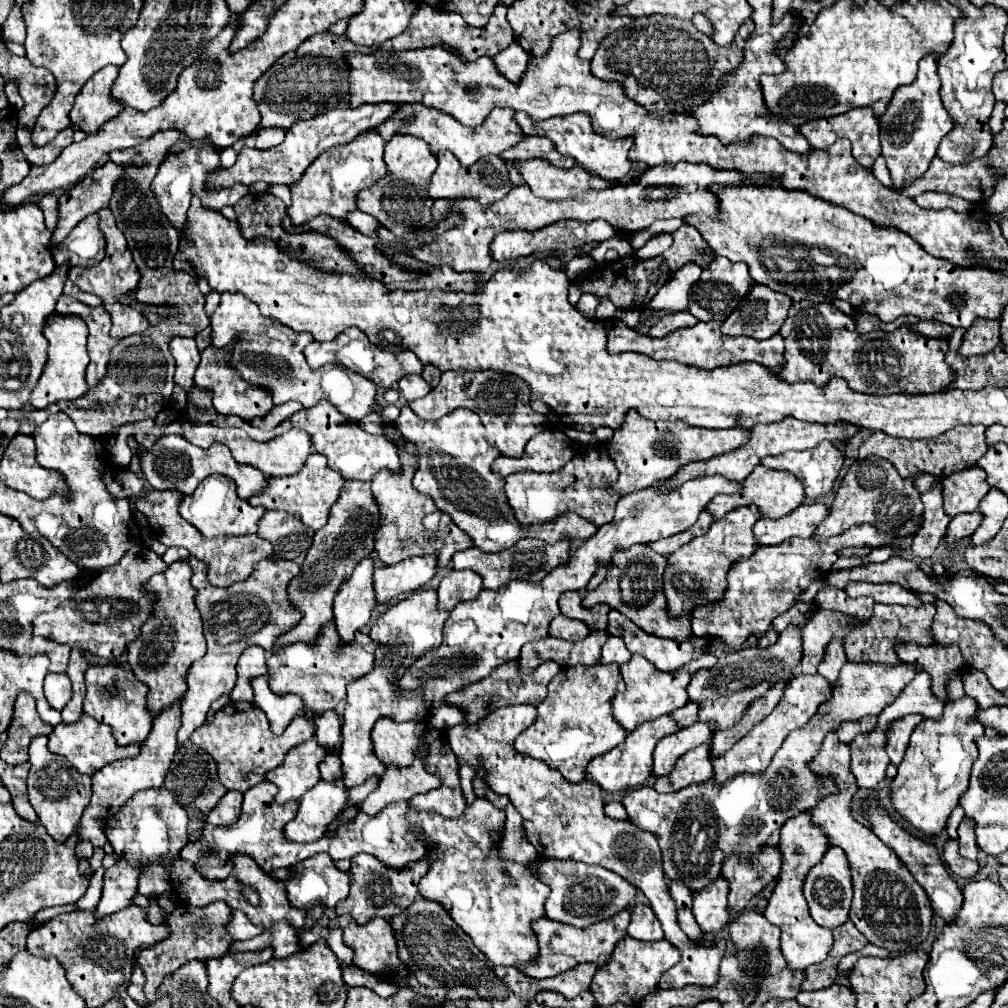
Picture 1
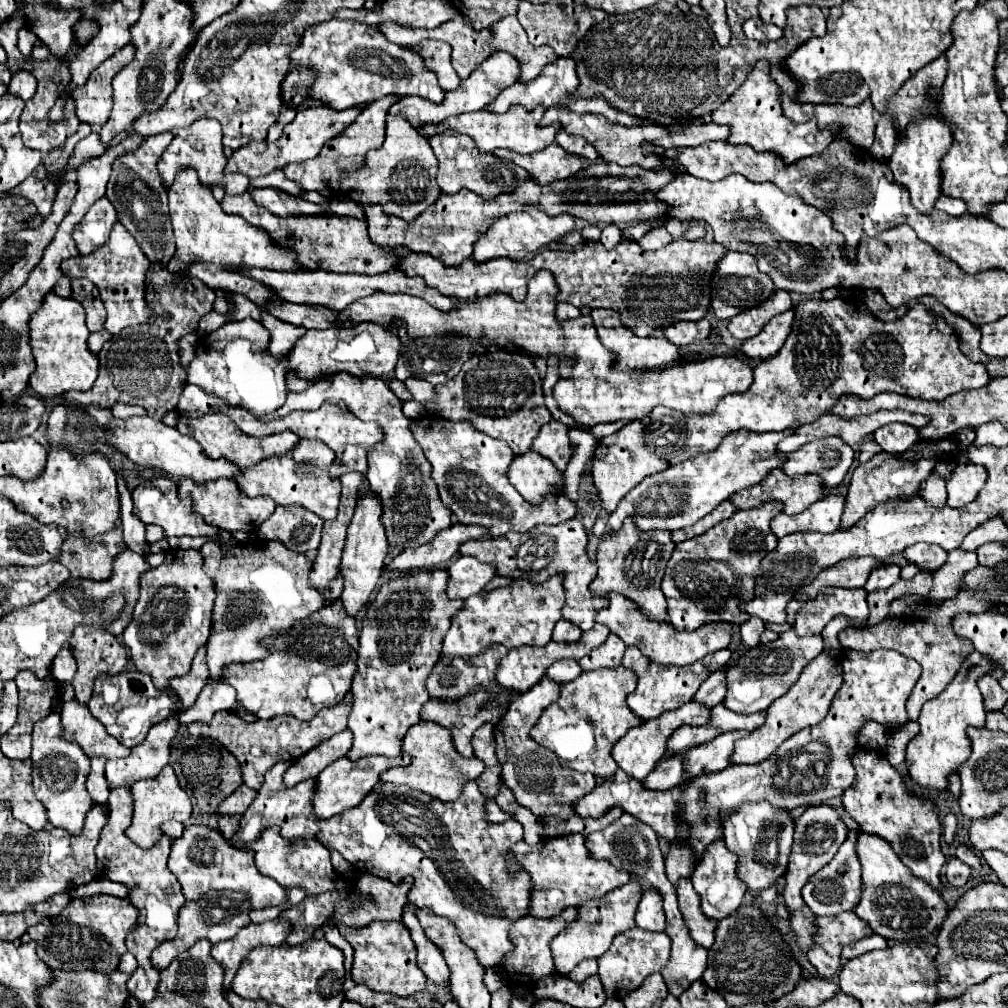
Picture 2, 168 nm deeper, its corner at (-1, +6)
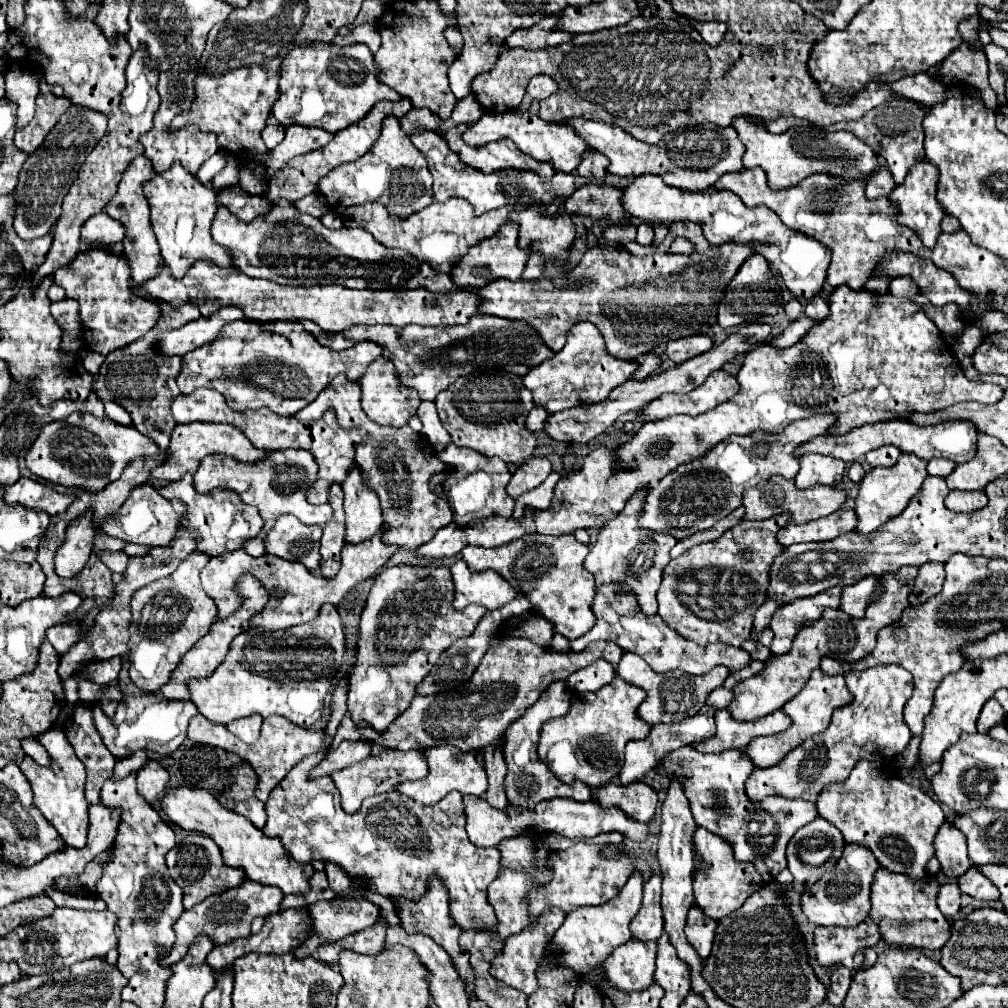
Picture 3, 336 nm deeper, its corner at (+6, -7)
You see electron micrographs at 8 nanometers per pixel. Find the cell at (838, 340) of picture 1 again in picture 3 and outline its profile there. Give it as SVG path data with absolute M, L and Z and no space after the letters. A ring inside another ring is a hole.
M861 290L857 292L857 300L837 298L835 302L851 302L851 308L833 310L791 348L757 346L747 352L737 374L741 390L733 400L701 416L671 416L657 422L643 422L633 438L617 448L597 446L585 456L577 472L561 476L563 480L555 486L551 506L537 510L533 520L529 520L529 508L525 508L523 520L479 520L465 528L449 524L441 528L433 540L417 548L417 554L441 560L459 554L469 544L497 548L523 534L559 536L579 528L601 528L625 508L627 500L639 488L653 486L677 466L705 456L713 450L713 444L733 434L745 436L755 430L777 434L793 420L815 414L835 416L829 434L845 434L849 428L863 424L891 418L905 420L911 412L929 414L967 400L981 404L1001 400L1001 386L973 382L963 374L943 334L925 316L923 308L909 298L893 300L893 296L885 294L879 296L879 306L873 306L873 294Z

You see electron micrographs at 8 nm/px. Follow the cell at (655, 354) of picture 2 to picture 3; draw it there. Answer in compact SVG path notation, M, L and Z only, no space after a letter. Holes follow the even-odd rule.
M579 322L571 328L563 350L559 350L553 358L541 362L537 368L529 370L523 378L523 384L533 392L533 402L537 406L545 406L547 412L553 414L577 406L579 402L595 404L605 400L613 388L633 376L637 366L637 360L623 360L611 356L595 324Z

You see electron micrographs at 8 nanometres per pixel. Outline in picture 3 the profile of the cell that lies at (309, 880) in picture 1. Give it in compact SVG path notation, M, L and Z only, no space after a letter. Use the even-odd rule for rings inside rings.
M175 788L169 790L163 798L163 810L165 814L183 830L189 832L201 832L215 840L215 844L221 848L223 860L229 866L243 868L247 872L249 880L255 880L259 884L271 884L283 890L283 894L305 894L311 890L309 880L313 876L313 866L301 868L299 862L295 862L283 848L281 840L277 837L265 836L259 828L255 828L245 816L239 816L227 808L223 808L209 792L201 788Z

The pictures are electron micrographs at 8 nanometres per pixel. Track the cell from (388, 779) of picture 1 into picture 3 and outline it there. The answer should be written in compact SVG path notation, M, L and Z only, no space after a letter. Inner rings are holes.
M435 746L435 748L425 748L423 750L423 758L427 762L429 774L421 780L415 782L401 782L397 786L397 790L405 796L409 796L411 800L415 800L417 804L423 806L431 806L437 804L447 792L451 790L459 790L461 794L475 794L481 796L487 790L487 776L485 770L481 766L477 766L477 760L473 756L473 752L457 752L457 748L449 748L449 746Z

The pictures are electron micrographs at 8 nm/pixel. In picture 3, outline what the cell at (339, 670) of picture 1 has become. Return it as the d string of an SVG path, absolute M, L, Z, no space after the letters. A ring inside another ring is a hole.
M325 604L317 616L317 620L293 626L279 632L265 632L265 630L243 630L239 636L233 638L231 648L225 660L217 666L209 680L193 680L189 682L191 702L197 704L199 712L217 724L229 724L235 718L245 718L259 714L263 718L269 716L283 716L299 728L311 728L323 714L325 696L331 692L333 678L337 670L343 666L345 648L345 630L341 616L333 604Z

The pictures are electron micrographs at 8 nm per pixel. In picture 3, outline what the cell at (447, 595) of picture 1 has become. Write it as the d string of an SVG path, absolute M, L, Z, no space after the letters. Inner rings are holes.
M457 560L451 566L451 576L455 584L453 608L457 610L463 610L469 604L481 604L487 610L495 610L517 598L517 590L493 570L471 572L463 560Z

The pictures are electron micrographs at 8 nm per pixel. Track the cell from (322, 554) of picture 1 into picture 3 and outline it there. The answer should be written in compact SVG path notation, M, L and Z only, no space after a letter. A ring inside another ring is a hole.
M339 484L329 488L329 504L333 506L333 522L323 528L321 536L321 576L333 578L339 570L341 548L345 546L345 514L343 514L343 490Z

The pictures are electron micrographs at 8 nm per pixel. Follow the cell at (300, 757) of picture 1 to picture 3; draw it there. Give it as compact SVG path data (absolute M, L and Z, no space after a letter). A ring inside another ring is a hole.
M341 742L333 752L329 752L329 756L325 756L311 772L311 778L317 776L327 776L335 770L343 770L351 764L357 764L361 760L365 760L369 756L369 744L365 742Z

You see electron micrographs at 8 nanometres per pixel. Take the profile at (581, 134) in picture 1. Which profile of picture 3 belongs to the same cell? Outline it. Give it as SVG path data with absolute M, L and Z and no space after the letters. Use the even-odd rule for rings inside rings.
M573 118L573 120L569 120L569 126L573 126L577 136L581 136L587 146L599 150L601 154L605 154L609 158L607 172L629 178L629 180L635 180L637 176L653 174L653 176L661 176L663 182L669 186L697 192L697 190L711 188L715 184L715 180L719 176L723 176L725 172L743 168L743 164L741 164L743 148L741 148L741 142L737 140L737 132L731 126L721 128L717 124L705 122L705 124L675 130L673 132L673 152L667 152L661 144L651 146L647 142L641 142L617 126L601 124L595 120Z

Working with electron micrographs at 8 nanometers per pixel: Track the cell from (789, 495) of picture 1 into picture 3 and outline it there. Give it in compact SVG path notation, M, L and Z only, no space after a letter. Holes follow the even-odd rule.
M773 476L765 482L761 482L757 488L749 488L743 496L743 506L745 506L745 520L765 520L771 518L773 514L789 512L793 524L807 524L809 520L829 516L831 512L839 510L845 502L845 492L839 488L831 486L811 486L807 490L795 488L793 480L785 480L781 476Z

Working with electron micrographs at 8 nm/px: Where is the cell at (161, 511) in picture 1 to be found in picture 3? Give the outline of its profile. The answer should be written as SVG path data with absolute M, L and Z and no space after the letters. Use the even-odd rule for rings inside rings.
M141 484L141 488L135 488L131 492L131 496L119 508L119 512L103 522L103 532L115 538L121 538L125 542L133 542L133 544L169 546L175 540L183 512L185 512L185 504L179 504L177 500L167 500L153 486Z

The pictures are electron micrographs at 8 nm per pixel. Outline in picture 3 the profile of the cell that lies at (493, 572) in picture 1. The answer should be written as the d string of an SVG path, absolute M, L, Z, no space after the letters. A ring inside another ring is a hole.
M533 534L491 550L465 546L461 550L461 556L473 572L499 572L519 594L523 594L531 602L533 608L539 610L541 616L553 620L553 630L557 634L563 634L569 640L577 640L579 636L589 632L597 620L591 610L597 586L593 576L583 568L587 552L589 546L577 542L573 534Z

